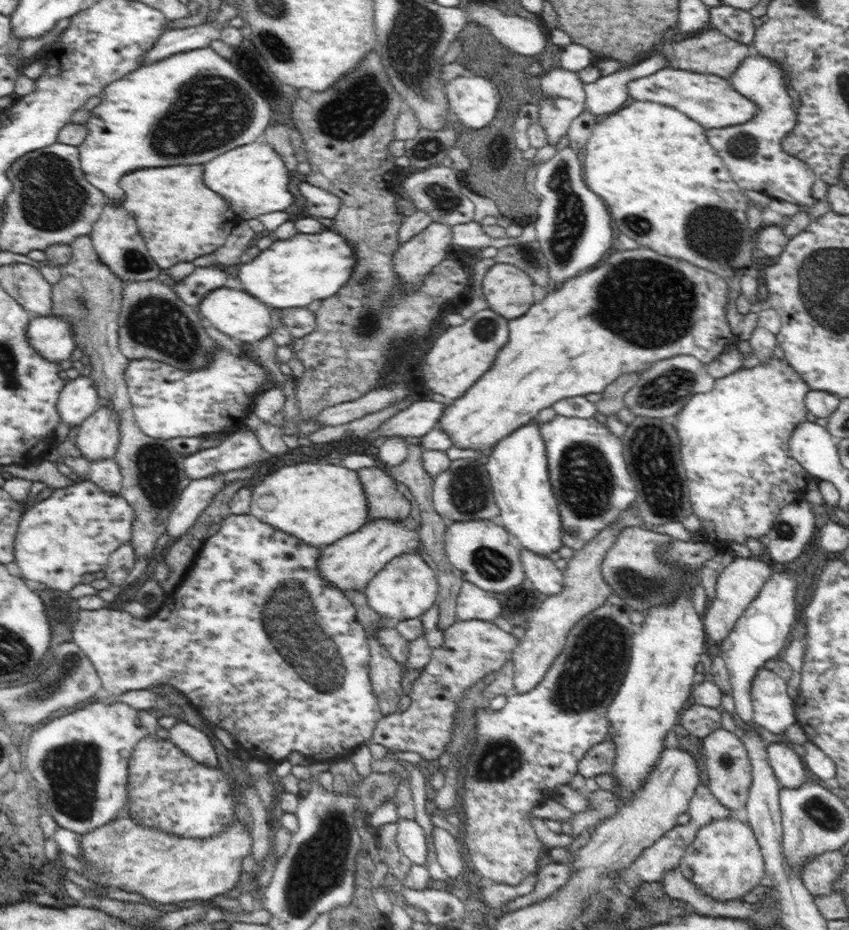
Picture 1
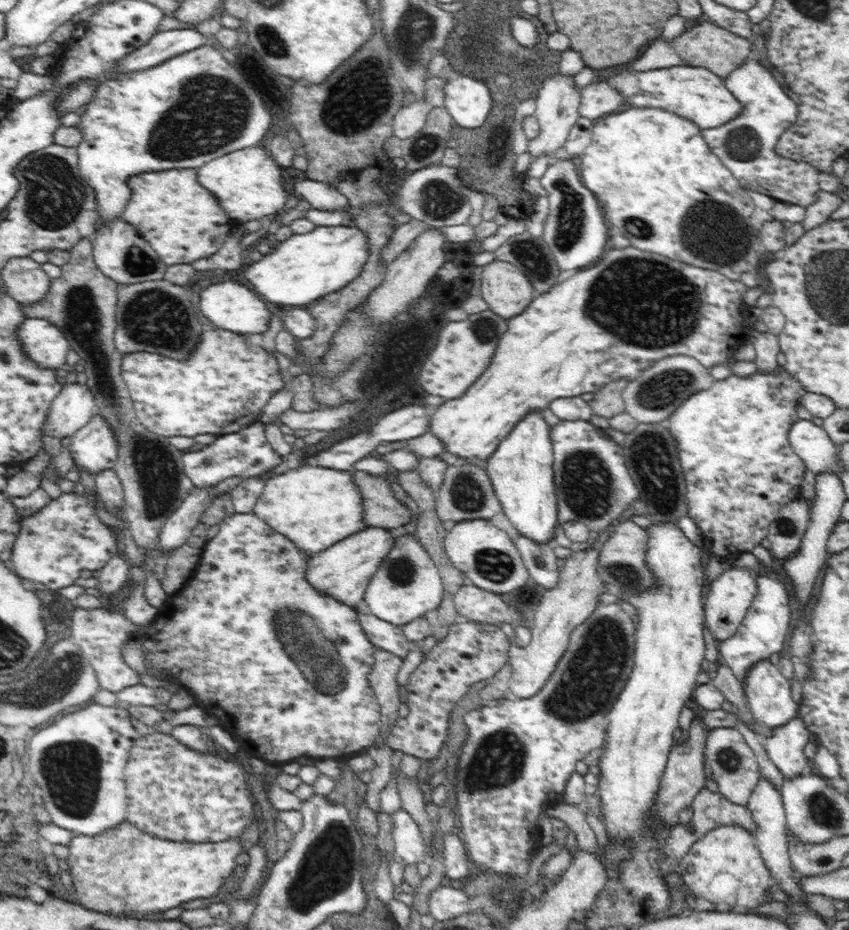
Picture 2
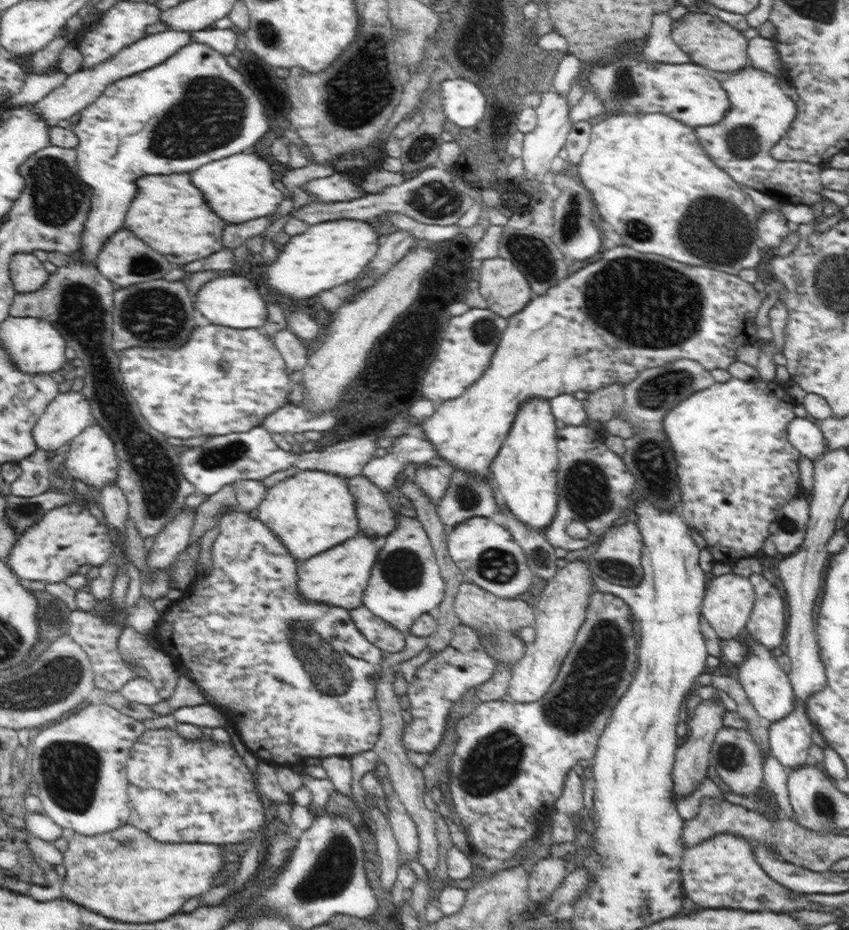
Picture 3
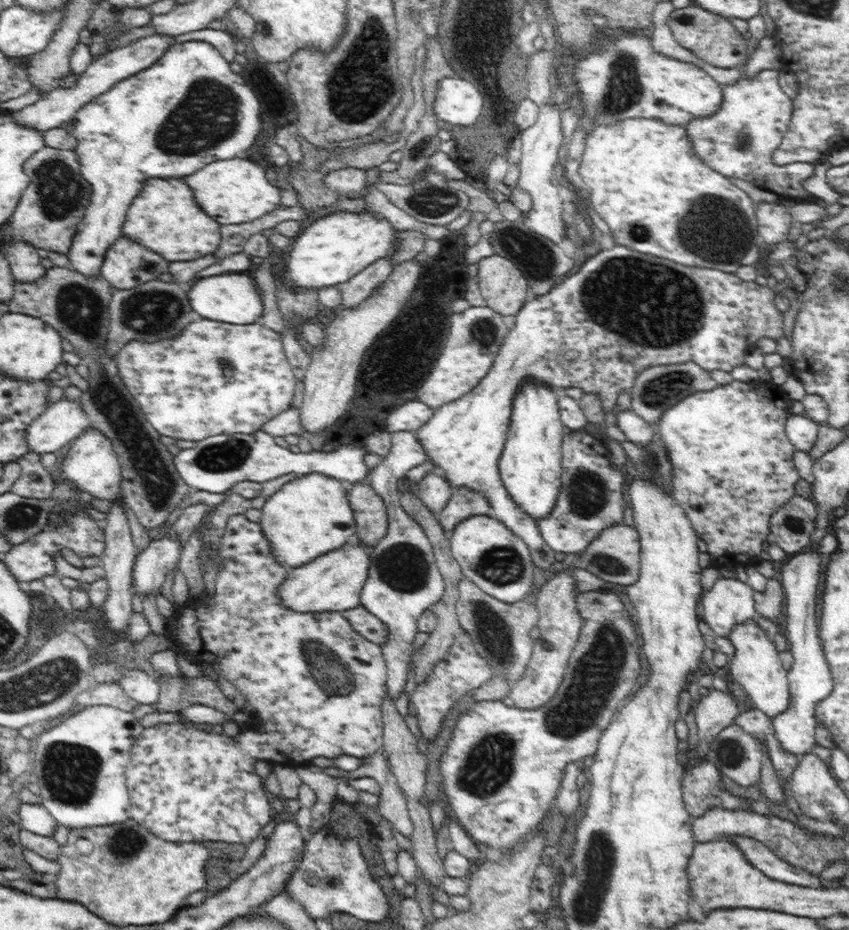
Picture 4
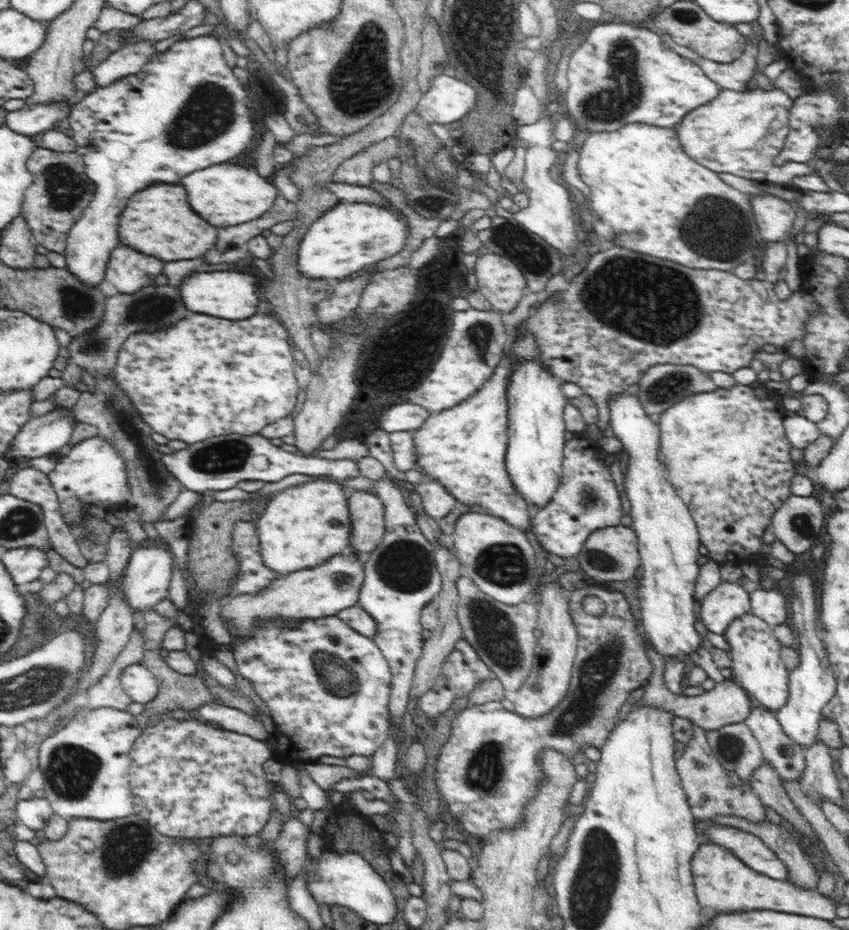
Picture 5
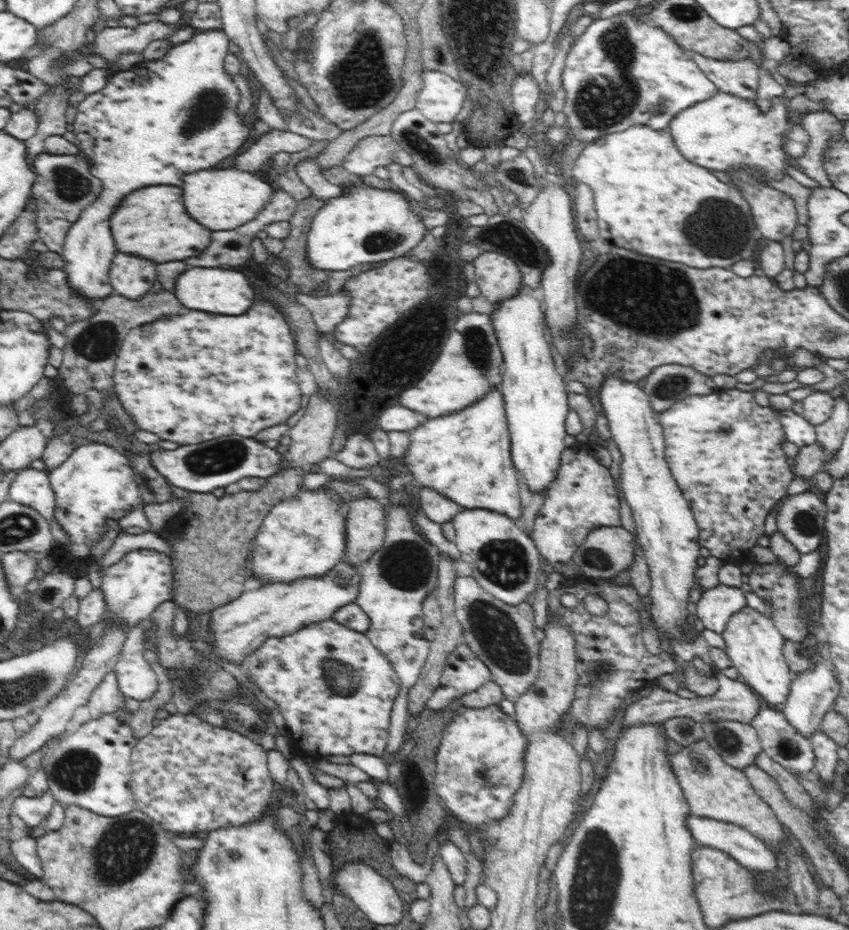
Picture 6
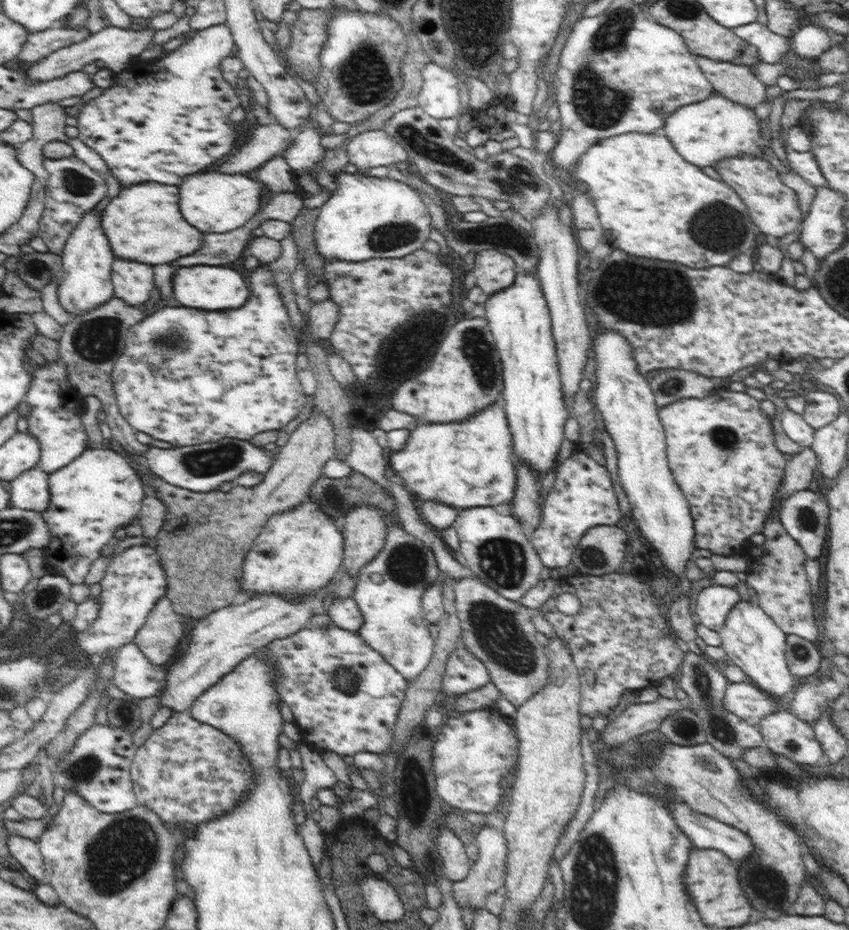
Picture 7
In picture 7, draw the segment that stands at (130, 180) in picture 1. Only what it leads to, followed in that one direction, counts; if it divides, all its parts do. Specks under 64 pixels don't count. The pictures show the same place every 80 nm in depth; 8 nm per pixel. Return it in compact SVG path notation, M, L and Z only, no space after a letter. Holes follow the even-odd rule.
M157 182L131 184L122 188L101 212L101 224L115 258L153 266L192 254L202 242L202 234L188 226L178 210L178 188Z

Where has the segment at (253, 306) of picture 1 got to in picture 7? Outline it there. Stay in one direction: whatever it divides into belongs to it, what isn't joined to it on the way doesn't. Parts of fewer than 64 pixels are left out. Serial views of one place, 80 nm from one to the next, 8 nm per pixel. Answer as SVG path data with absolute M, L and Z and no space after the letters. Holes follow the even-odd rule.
M192 266L176 270L172 281L173 296L182 306L207 311L235 309L243 305L251 293L247 280L235 269L218 266Z

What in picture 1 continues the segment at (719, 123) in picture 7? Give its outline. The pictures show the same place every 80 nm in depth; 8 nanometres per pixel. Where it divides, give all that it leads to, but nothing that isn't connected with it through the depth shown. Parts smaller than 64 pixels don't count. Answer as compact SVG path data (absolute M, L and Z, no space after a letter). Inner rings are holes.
M748 56L728 79L734 90L744 97L750 98L750 101L758 107L758 114L750 123L744 122L744 124L736 124L736 126L726 128L708 129L706 132L708 143L716 149L725 168L742 190L756 190L756 192L774 196L778 200L786 200L799 206L812 206L817 201L812 197L812 184L816 179L815 173L808 164L782 150L782 140L794 130L794 126L797 124L797 114L793 109L795 95L787 84L787 76L785 76L783 68L767 56Z

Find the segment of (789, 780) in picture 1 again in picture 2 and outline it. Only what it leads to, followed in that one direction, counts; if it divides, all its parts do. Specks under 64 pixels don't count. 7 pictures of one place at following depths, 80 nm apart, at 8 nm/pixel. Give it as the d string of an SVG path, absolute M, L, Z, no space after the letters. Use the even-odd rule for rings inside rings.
M800 717L780 726L771 729L771 734L766 738L765 749L768 757L779 768L785 779L791 779L802 775L811 768L810 759L804 755L804 746L810 742L810 732Z

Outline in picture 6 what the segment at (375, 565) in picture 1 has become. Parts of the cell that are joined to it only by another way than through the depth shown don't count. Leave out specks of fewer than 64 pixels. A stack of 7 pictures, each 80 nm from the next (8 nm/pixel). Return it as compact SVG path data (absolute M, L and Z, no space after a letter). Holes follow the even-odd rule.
M340 560L332 570L320 578L299 578L294 583L275 583L262 586L254 592L244 592L229 604L221 605L211 612L210 630L212 642L209 645L226 662L241 664L246 656L256 652L258 648L271 637L292 635L294 632L308 626L310 623L326 621L342 607L356 603L359 592L360 574L358 568Z

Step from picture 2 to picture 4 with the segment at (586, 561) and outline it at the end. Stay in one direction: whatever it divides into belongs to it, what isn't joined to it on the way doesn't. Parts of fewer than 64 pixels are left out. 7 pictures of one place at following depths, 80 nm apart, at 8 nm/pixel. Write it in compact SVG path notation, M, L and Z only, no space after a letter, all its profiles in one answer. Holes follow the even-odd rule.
M562 570L546 582L536 595L535 608L539 615L537 627L540 637L535 640L532 656L522 678L516 682L512 681L508 692L515 706L522 710L532 711L541 708L554 698L556 690L564 680L568 660L580 640L583 617L576 609L576 598L580 592L572 573L571 570Z

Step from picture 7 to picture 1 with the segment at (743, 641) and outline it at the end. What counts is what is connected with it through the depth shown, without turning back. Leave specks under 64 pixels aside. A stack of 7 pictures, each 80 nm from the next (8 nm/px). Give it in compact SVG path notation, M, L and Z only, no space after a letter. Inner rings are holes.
M760 668L752 681L754 723L772 734L783 732L797 723L793 699L786 691L787 682L774 671Z

